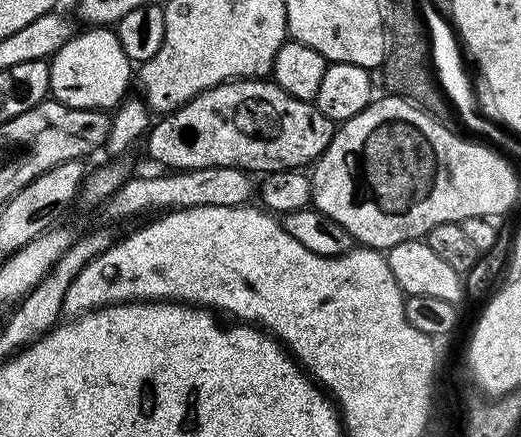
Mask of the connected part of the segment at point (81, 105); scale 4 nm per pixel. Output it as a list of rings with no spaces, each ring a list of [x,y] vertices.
[[[87,29],[84,35],[76,34],[50,56],[50,98],[73,109],[106,112],[123,103],[131,83],[131,58],[119,44],[118,34],[111,29]]]

